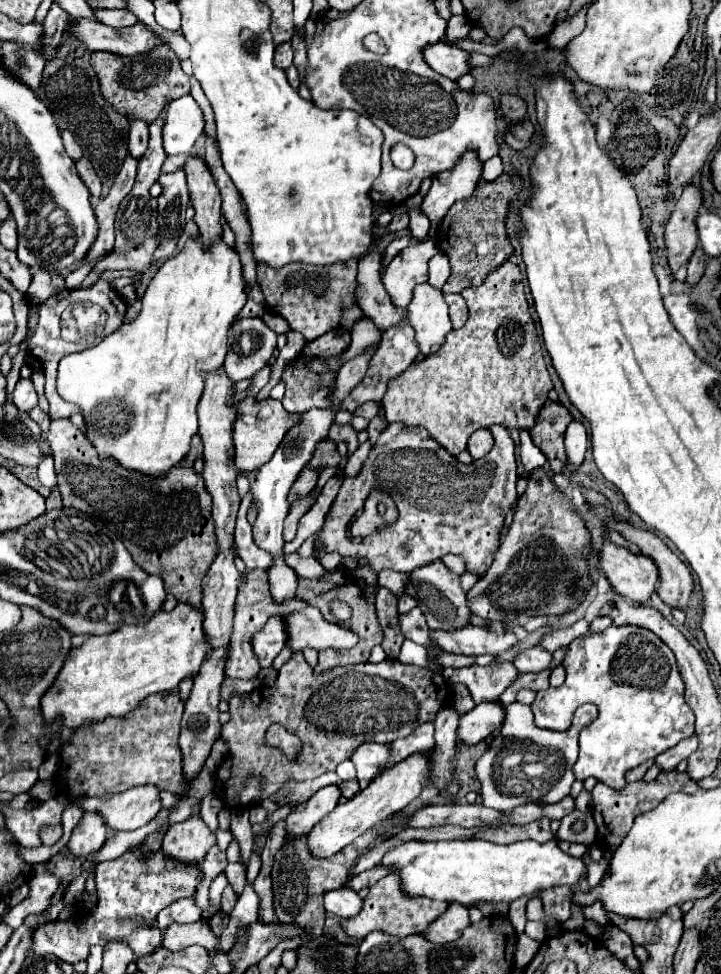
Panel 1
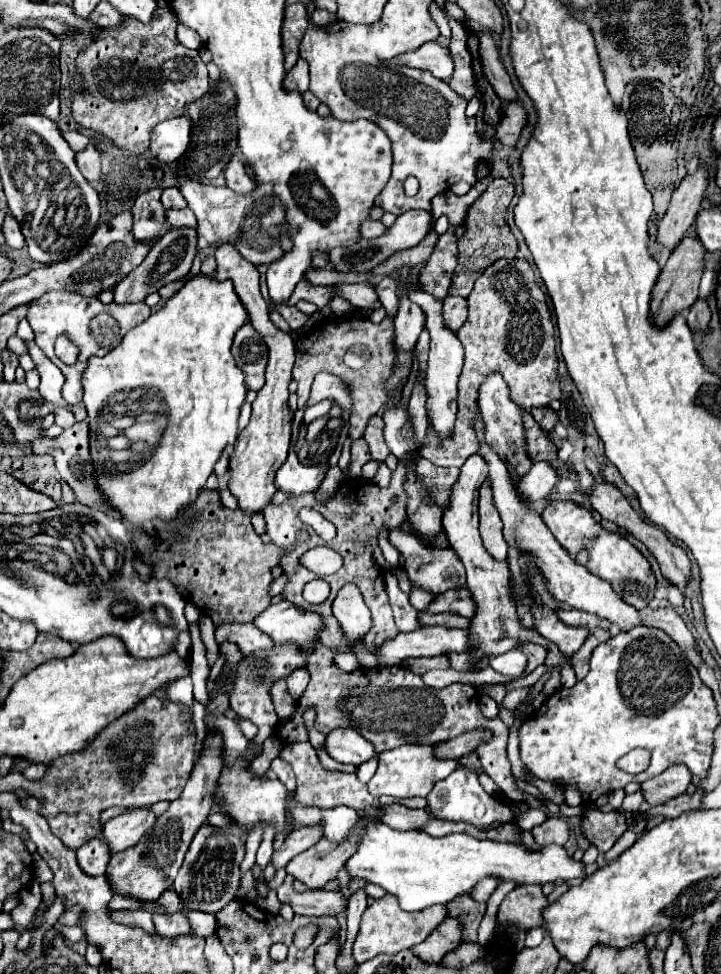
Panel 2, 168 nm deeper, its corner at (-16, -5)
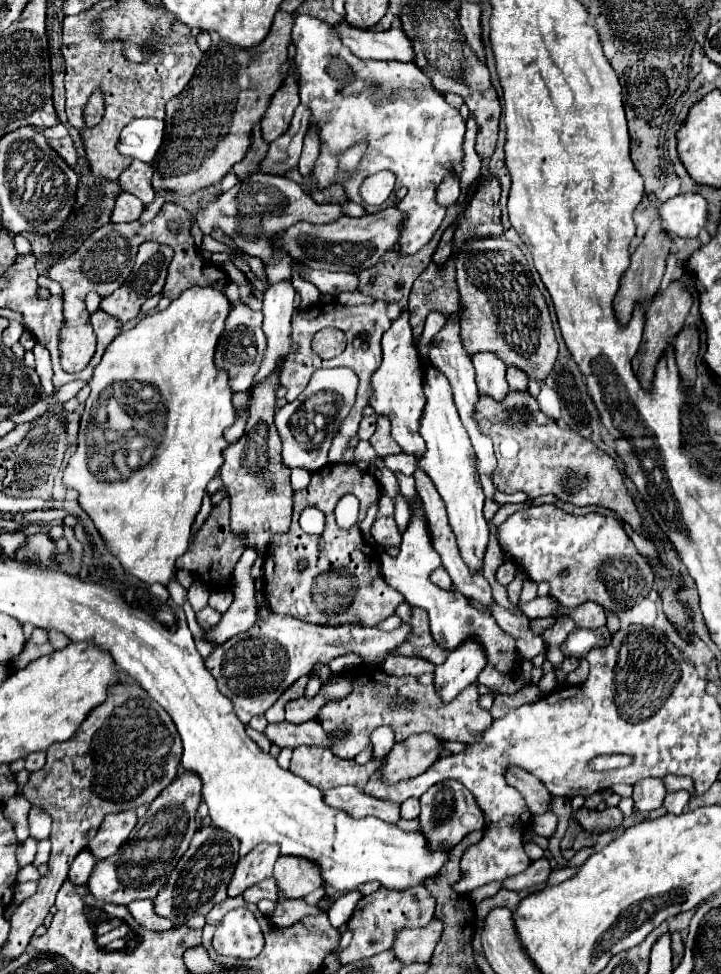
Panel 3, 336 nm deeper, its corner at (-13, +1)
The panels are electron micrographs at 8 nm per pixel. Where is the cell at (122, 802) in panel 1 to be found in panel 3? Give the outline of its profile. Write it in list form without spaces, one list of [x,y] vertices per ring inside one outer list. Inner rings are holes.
[[[121,812],[121,814],[107,814],[101,822],[93,840],[89,840],[87,848],[99,858],[107,858],[119,850],[119,846],[129,838],[131,830],[137,824],[135,812]]]

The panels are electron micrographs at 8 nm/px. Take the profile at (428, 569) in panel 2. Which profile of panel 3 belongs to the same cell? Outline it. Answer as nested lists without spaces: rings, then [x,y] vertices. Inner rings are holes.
[[[393,516],[375,520],[371,534],[377,540],[377,544],[381,544],[383,548],[391,548],[391,546],[399,548],[401,546],[401,534],[399,534],[399,528],[397,528]]]

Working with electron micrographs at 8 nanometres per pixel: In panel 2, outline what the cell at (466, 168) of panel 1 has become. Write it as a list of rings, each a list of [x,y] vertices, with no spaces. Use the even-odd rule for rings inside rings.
[[[408,210],[408,212],[400,214],[400,216],[396,218],[396,222],[394,222],[382,236],[378,236],[378,238],[374,238],[374,240],[362,238],[362,240],[354,242],[354,244],[348,246],[348,248],[342,248],[342,246],[332,248],[326,256],[328,256],[330,264],[334,266],[334,270],[338,270],[338,272],[372,272],[374,266],[382,264],[382,262],[384,262],[388,256],[392,256],[394,252],[416,246],[416,244],[428,234],[430,222],[432,222],[432,214],[428,214],[428,212],[424,212],[424,210]]]

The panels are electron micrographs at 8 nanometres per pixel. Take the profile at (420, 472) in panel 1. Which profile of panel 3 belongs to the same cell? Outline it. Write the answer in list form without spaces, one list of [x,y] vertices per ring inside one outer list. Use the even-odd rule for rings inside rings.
[[[479,352],[471,360],[477,372],[479,392],[493,398],[495,402],[501,402],[509,394],[509,384],[505,380],[507,366],[491,352]]]

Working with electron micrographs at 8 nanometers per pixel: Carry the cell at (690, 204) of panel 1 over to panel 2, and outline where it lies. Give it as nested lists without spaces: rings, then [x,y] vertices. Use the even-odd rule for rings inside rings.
[[[688,234],[672,252],[668,258],[664,270],[658,276],[658,282],[652,292],[652,302],[650,302],[650,320],[654,326],[664,328],[676,314],[688,310],[696,298],[698,298],[698,286],[700,286],[700,276],[704,270],[704,248],[700,248],[700,242],[696,240],[694,234]]]

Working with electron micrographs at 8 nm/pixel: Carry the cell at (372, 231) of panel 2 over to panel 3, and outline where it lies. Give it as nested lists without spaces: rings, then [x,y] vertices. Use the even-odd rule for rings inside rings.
[[[253,174],[247,180],[241,180],[231,190],[217,196],[213,202],[199,206],[197,210],[197,224],[203,234],[211,234],[213,230],[221,230],[225,236],[229,236],[235,246],[249,254],[263,260],[269,276],[269,284],[289,280],[289,256],[279,256],[275,250],[275,242],[283,238],[283,232],[291,228],[293,224],[307,220],[311,224],[329,224],[343,216],[343,208],[339,204],[317,204],[311,196],[307,196],[297,182],[285,178],[285,176],[273,176],[273,174]]]

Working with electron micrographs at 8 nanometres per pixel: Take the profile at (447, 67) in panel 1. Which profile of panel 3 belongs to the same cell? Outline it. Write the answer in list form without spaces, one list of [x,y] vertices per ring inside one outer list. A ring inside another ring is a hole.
[[[341,20],[335,30],[341,34],[343,44],[363,60],[413,60],[413,44],[405,38],[401,28],[391,28],[387,32],[365,32],[349,26]]]

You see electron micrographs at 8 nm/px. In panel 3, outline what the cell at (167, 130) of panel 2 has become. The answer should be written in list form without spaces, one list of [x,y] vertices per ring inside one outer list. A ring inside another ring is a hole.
[[[137,118],[129,122],[119,140],[119,152],[141,162],[153,162],[161,148],[165,134],[165,122],[157,118]]]

